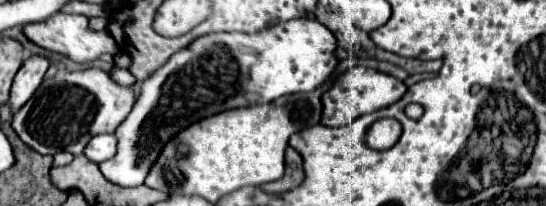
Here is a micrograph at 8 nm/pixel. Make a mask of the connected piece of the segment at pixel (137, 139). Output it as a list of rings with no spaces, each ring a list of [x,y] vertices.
[[[291,19],[289,23],[279,23],[277,27],[269,27],[265,31],[259,31],[259,35],[245,35],[245,33],[213,33],[203,35],[201,39],[195,39],[191,47],[181,49],[157,75],[151,75],[141,83],[141,95],[125,119],[121,127],[117,127],[117,155],[105,163],[99,165],[105,179],[113,181],[121,187],[139,187],[143,185],[145,177],[149,175],[151,167],[159,159],[163,147],[177,137],[185,127],[217,115],[227,109],[239,109],[239,107],[251,107],[251,105],[263,105],[271,103],[283,95],[291,93],[309,93],[321,87],[329,75],[335,71],[339,59],[335,55],[337,51],[337,39],[335,35],[321,25],[317,19]]]

